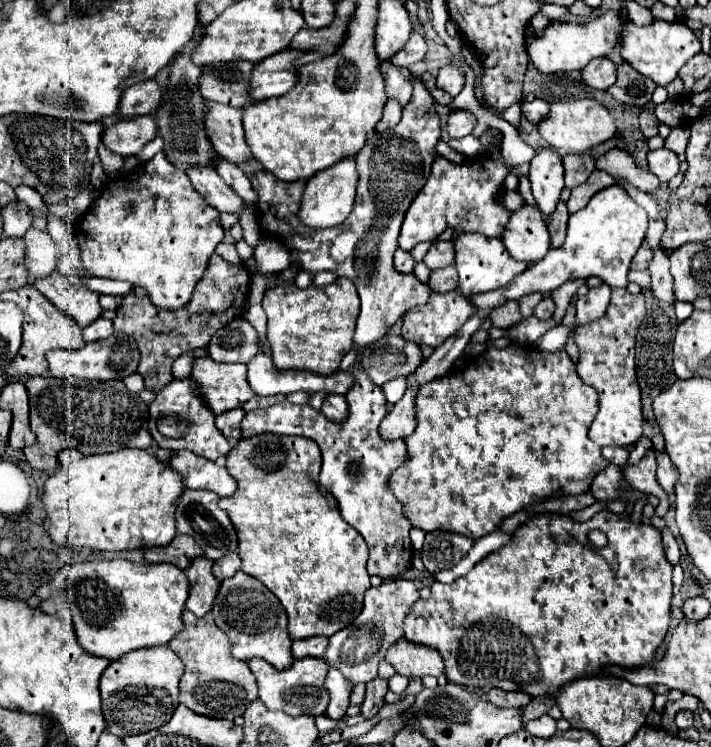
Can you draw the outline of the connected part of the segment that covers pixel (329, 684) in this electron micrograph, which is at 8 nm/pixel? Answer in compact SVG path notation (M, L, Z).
M330 670L326 676L326 684L324 684L330 692L330 704L326 710L326 716L332 720L340 720L342 714L348 708L348 700L350 700L350 690L352 684L338 672L338 670Z

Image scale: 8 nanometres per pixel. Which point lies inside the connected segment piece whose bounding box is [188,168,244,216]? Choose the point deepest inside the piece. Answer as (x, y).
(206, 180)

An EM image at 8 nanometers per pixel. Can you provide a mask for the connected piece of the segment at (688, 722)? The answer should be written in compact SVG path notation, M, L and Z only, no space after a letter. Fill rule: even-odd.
M680 710L678 714L676 714L676 726L678 726L678 730L688 730L688 728L692 728L692 722L694 722L694 716L692 716L692 712L688 712L688 710Z

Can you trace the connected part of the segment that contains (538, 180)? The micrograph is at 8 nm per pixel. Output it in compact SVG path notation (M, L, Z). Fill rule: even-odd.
M540 148L530 162L530 184L538 208L544 216L550 216L560 200L564 188L562 156L554 148Z

